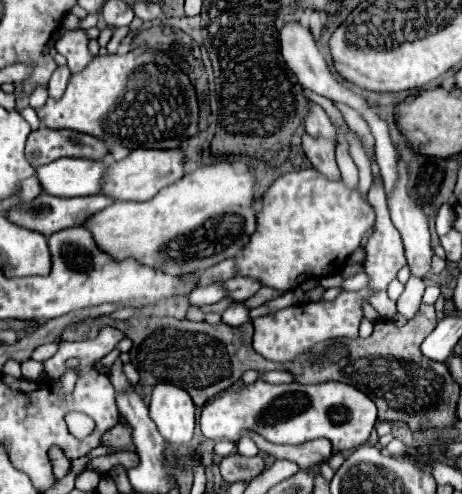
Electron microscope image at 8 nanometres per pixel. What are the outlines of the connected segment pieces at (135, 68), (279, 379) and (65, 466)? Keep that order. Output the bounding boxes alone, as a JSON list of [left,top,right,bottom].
[[36,48,198,150],[262,372,292,384],[50,448,72,478]]

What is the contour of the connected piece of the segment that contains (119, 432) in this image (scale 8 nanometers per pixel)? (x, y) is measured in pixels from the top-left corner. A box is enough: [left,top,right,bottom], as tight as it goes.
[104,426,136,450]

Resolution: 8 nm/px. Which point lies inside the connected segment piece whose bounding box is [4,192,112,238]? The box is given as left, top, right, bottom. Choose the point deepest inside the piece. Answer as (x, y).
(46, 214)

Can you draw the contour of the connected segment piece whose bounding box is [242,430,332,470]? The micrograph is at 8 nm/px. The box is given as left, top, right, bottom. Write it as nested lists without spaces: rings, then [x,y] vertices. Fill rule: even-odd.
[[[248,430],[242,432],[242,436],[248,436],[256,442],[256,446],[260,448],[260,452],[266,452],[274,458],[286,458],[296,462],[302,470],[310,470],[320,466],[322,462],[326,462],[332,454],[332,444],[326,438],[318,438],[318,440],[310,440],[306,444],[298,444],[298,446],[276,446],[270,444],[268,440],[264,440],[262,436],[258,436],[256,432]]]

